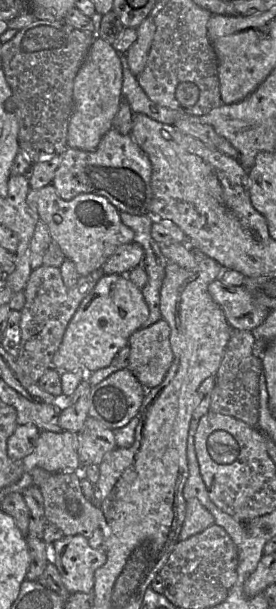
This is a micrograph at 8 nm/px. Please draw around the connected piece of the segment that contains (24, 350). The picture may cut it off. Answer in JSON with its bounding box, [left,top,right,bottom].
[16,265,104,383]

